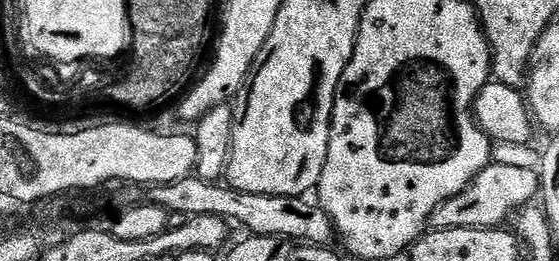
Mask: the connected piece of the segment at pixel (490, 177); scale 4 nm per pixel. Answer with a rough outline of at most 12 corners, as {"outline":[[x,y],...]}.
{"outline":[[490,162],[435,209],[439,231],[497,229],[538,198],[534,168]]}

